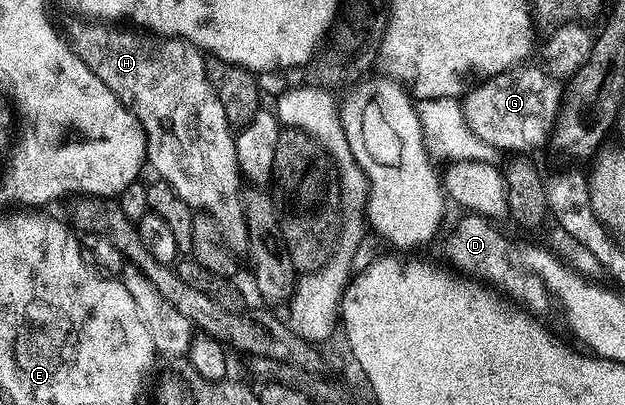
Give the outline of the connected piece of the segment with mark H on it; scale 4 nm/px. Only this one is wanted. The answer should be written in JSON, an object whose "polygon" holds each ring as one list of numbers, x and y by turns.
{"polygon":[[76,17,76,20,69,25,66,30,66,38,68,44,74,49,76,56,83,61,90,69,90,73,94,73,94,77,98,77,98,81,102,81,102,85,106,85,106,89,110,89,110,93,114,93,114,97,118,97,129,108,133,115,136,116,137,122,144,131,144,149,146,152,146,163,150,168,153,167,159,178,164,179,174,189,174,193,178,193,178,197,182,197,182,201,186,201,197,212,212,215,214,221,218,221,218,225,225,229,231,227,244,227,244,214,242,204,242,176,239,168,236,166,236,141,234,138,233,128,228,122,228,114,226,109,222,109,222,101,218,101,216,91,212,87,212,82,206,77,206,69,204,68,205,52,199,47,188,43,185,39,178,39,175,35,154,35,150,31,143,29,128,29,132,31,123,31,123,26,113,25,108,21,89,21,84,17]]}

